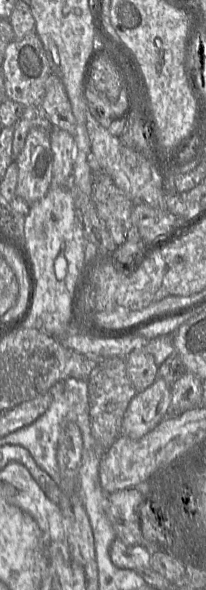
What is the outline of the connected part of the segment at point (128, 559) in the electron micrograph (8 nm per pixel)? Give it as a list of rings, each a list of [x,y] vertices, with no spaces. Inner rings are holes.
[[[115,539],[110,547],[112,563],[121,569],[131,569],[136,572],[151,569],[151,553],[140,545],[129,545],[120,539]]]

